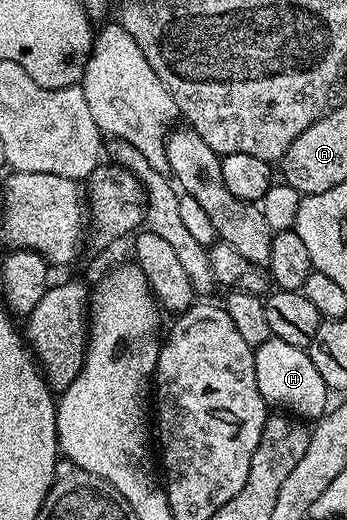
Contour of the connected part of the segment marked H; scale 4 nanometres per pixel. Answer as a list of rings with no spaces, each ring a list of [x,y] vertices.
[[[272,336],[255,349],[254,363],[256,384],[267,405],[280,406],[288,409],[285,410],[288,412],[296,410],[295,415],[304,420],[317,420],[327,413],[330,391],[303,347],[287,344],[284,340]]]

